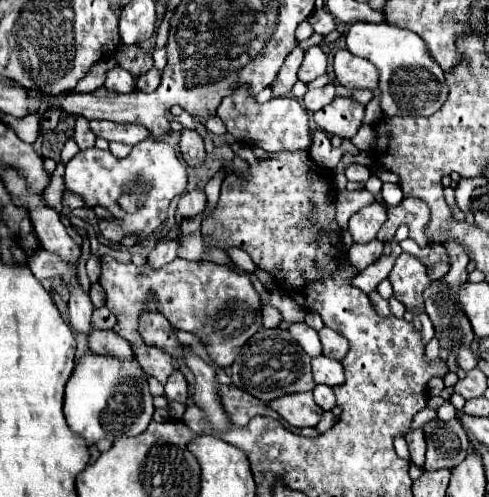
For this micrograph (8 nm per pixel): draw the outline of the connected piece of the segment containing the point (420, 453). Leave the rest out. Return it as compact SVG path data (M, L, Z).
M422 429L416 431L408 431L406 433L406 441L410 447L410 463L424 469L424 453L426 453L426 443L422 437Z

